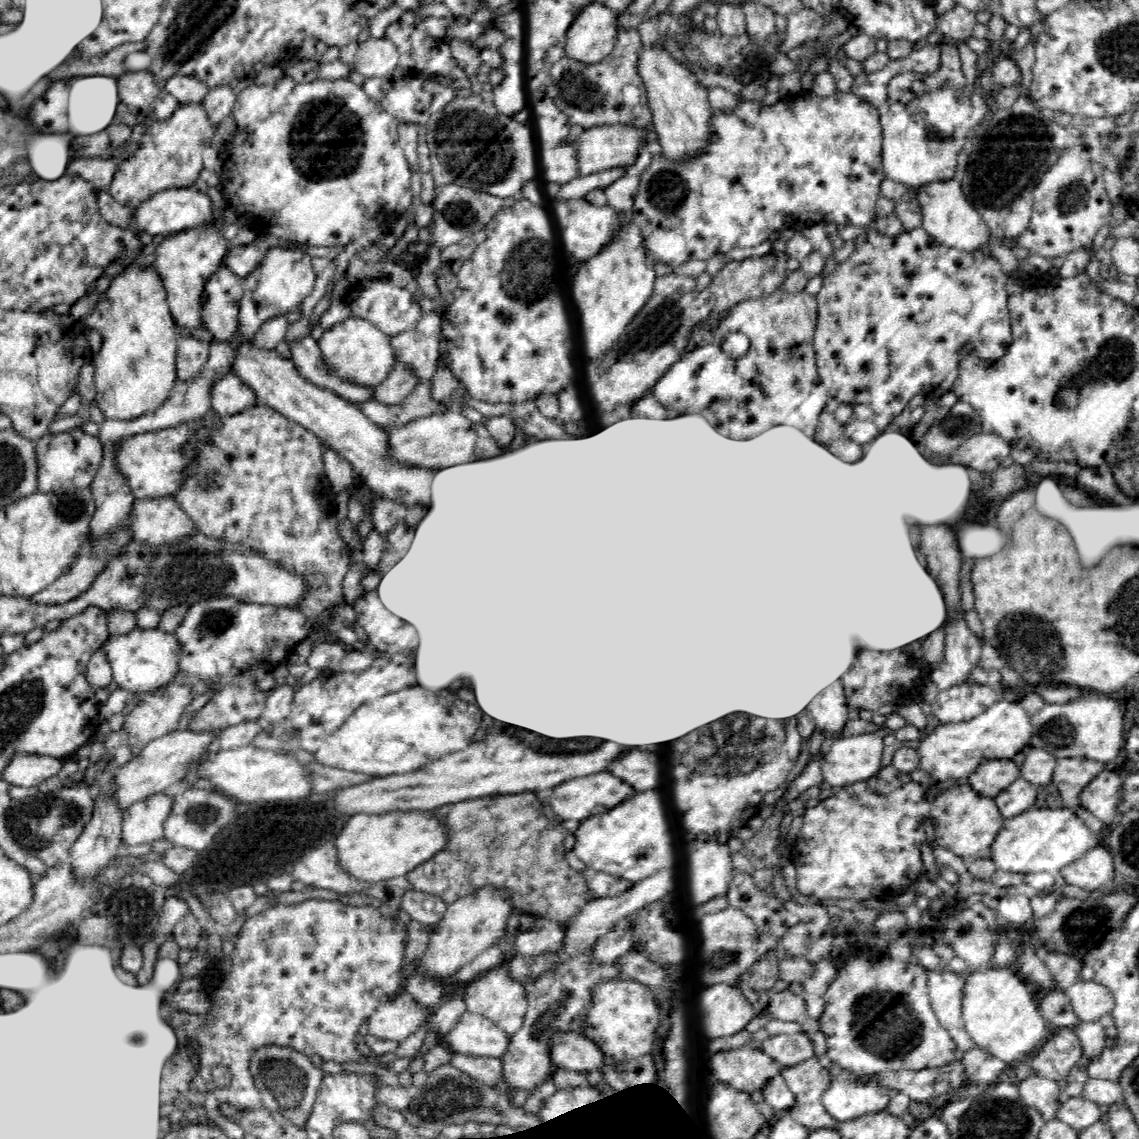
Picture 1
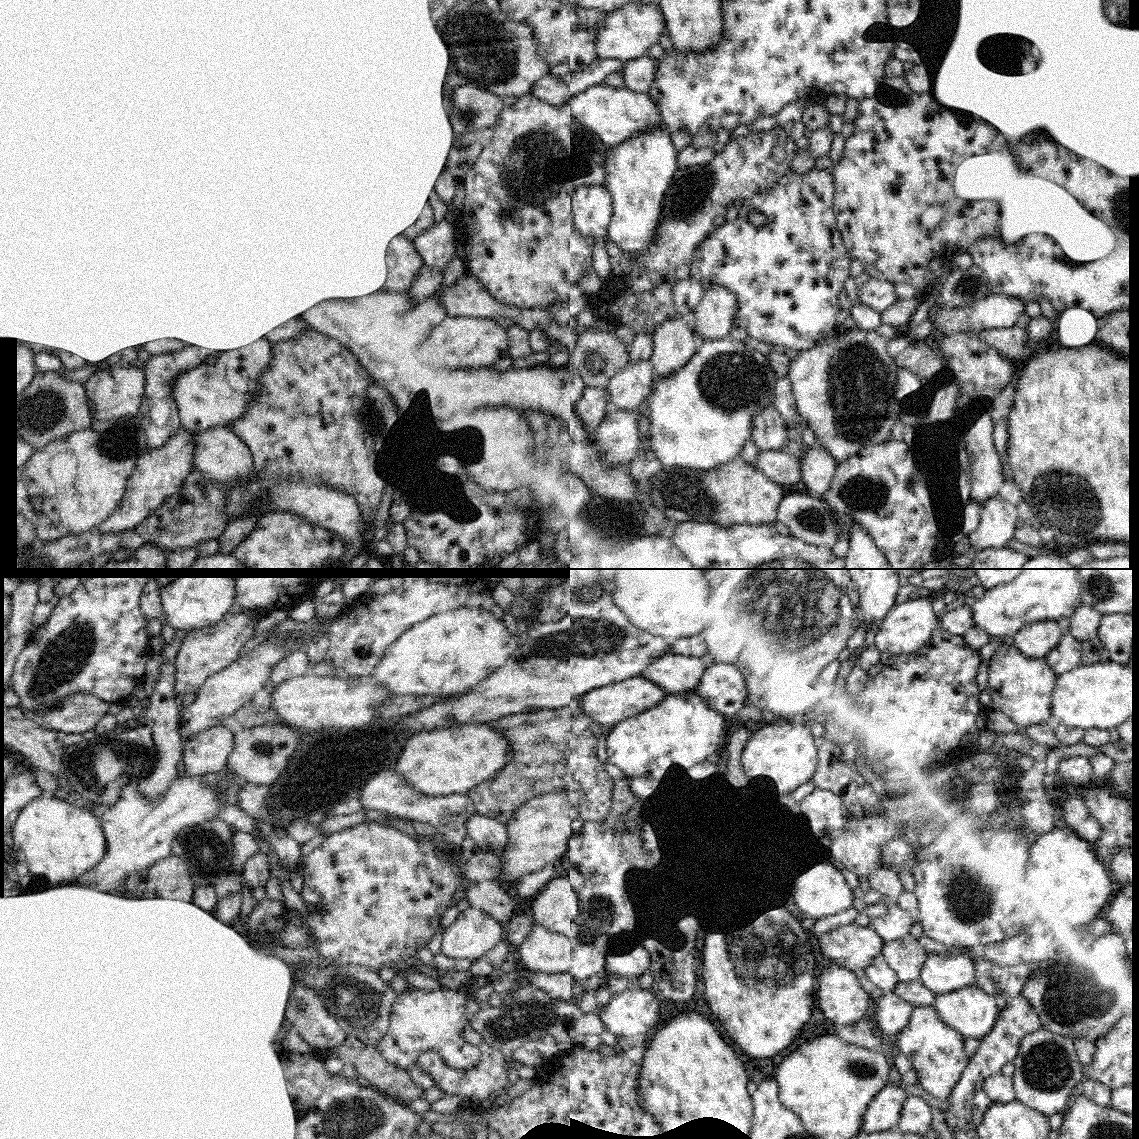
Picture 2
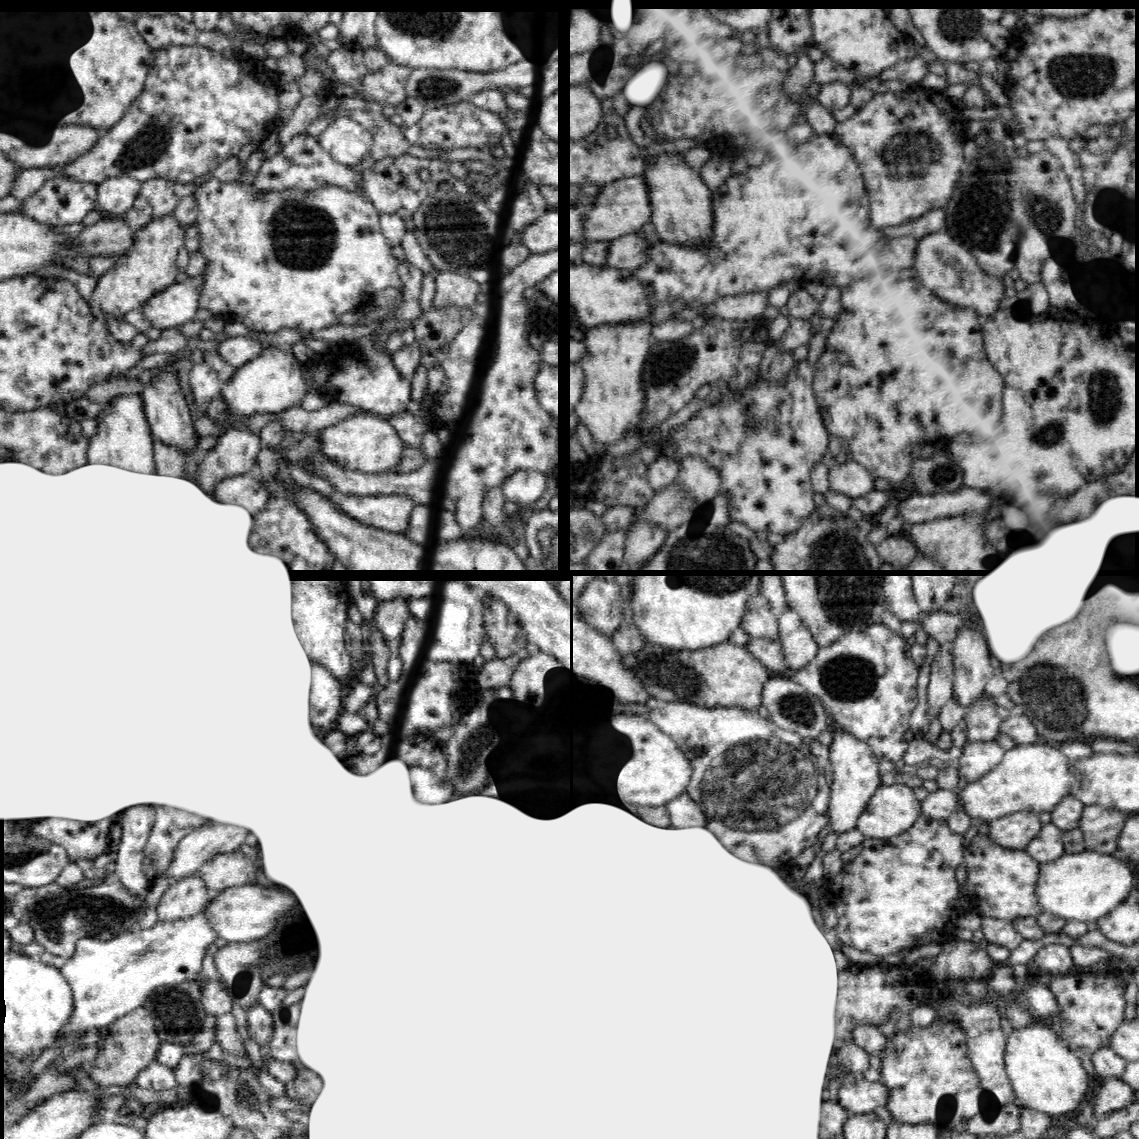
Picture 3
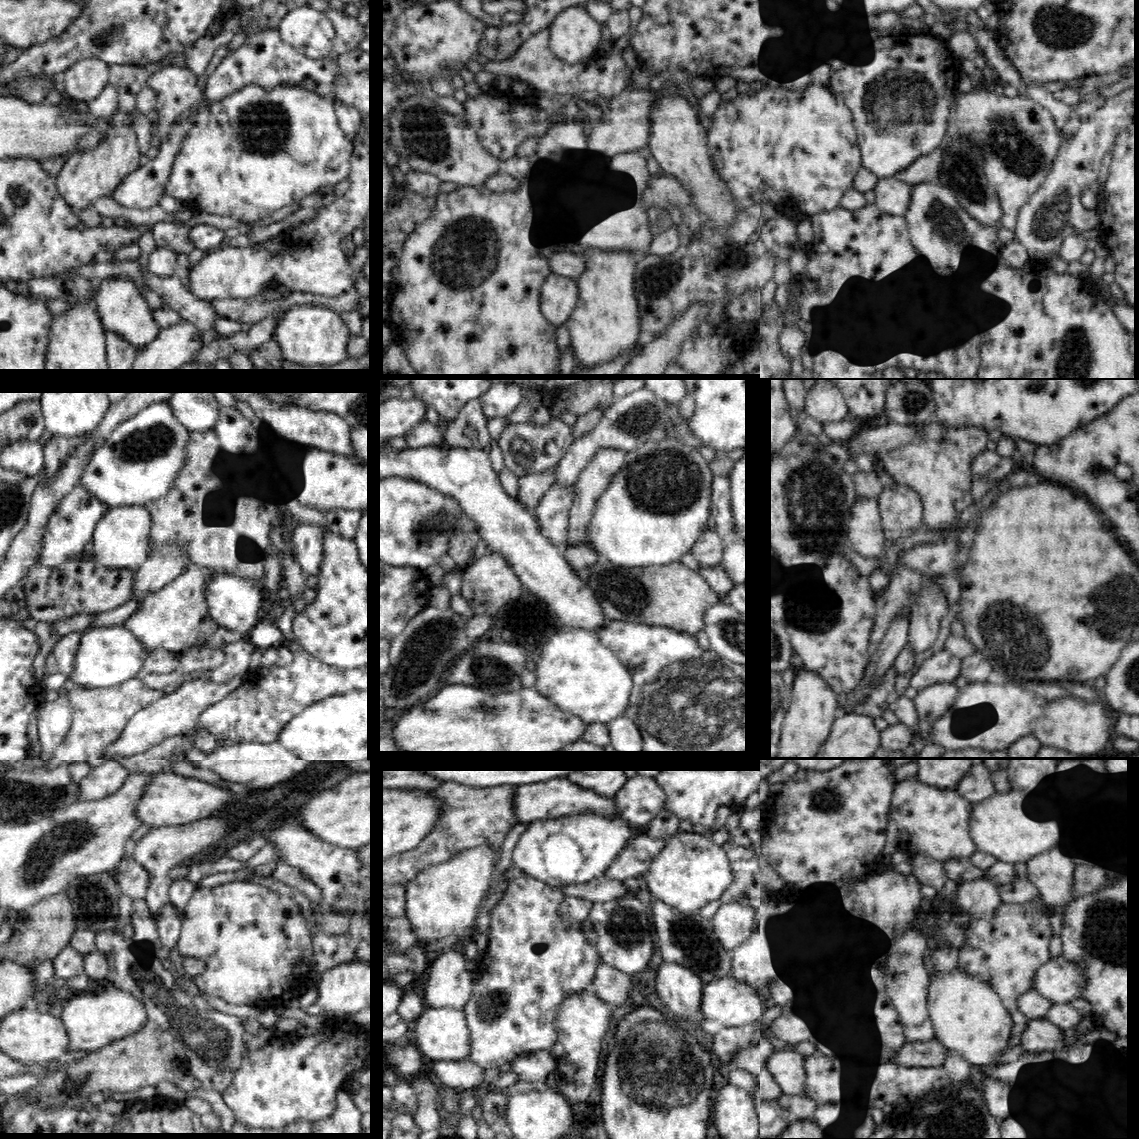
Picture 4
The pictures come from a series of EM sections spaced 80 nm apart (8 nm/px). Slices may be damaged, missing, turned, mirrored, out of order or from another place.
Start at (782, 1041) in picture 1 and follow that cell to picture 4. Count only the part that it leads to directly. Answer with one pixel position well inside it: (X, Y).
(797, 1027)

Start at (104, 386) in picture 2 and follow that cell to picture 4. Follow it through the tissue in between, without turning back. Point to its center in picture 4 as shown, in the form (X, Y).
(25, 457)

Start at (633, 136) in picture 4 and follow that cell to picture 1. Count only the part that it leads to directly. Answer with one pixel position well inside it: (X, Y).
(603, 149)

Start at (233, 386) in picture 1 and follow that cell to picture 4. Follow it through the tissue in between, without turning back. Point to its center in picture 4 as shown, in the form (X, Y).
(197, 409)

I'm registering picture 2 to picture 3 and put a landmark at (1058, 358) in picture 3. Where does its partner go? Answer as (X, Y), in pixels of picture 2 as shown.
(1084, 181)

